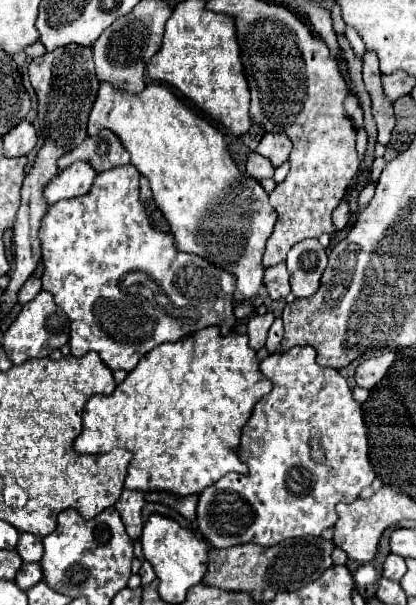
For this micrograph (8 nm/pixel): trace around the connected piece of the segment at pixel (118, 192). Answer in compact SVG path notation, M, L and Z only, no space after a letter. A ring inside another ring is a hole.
M130 163L118 169L114 167L110 171L102 171L86 195L54 203L44 215L40 227L44 259L42 289L50 291L58 307L62 307L70 317L68 343L72 355L82 357L88 351L96 351L112 371L132 371L148 351L166 341L178 341L210 325L218 325L222 335L226 335L236 323L234 275L214 267L202 257L186 255L188 259L178 259L180 253L174 247L172 235L152 229L146 207L138 199L138 179L140 173ZM122 321L130 323L130 331L118 339L116 329L122 325Z

